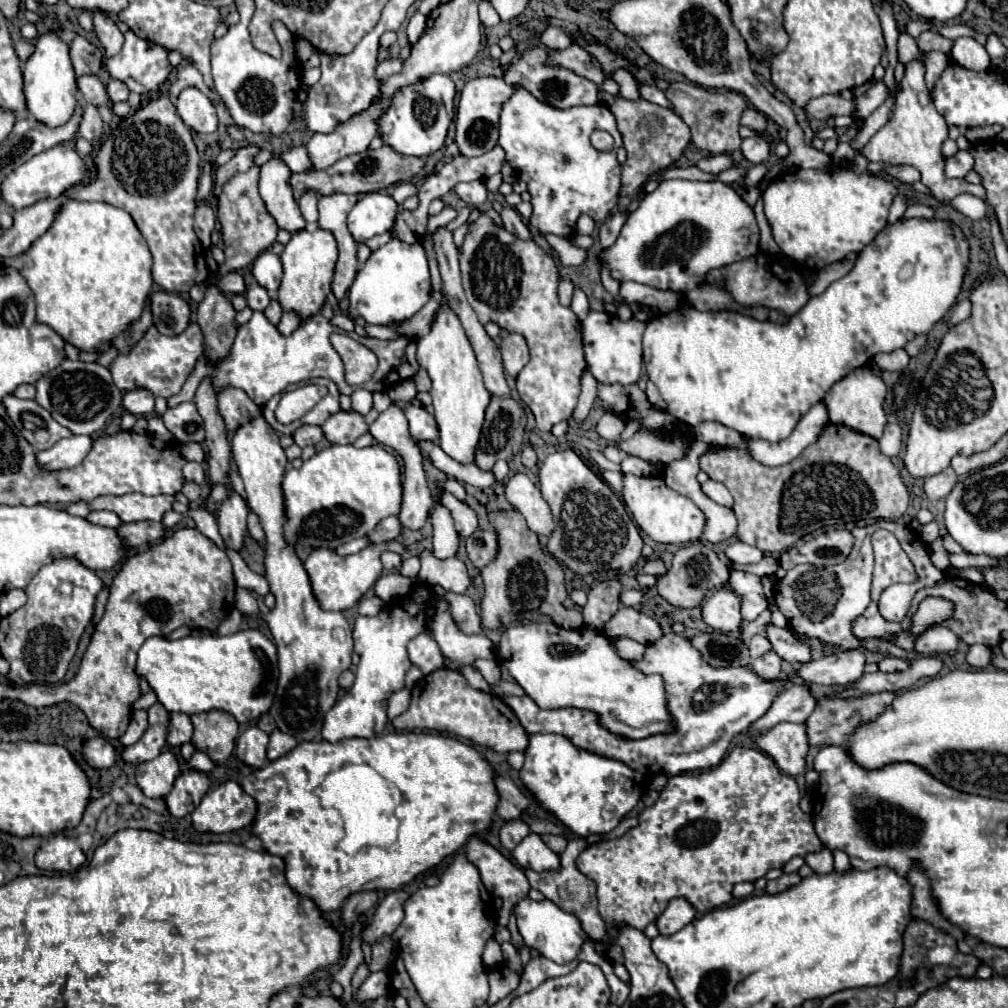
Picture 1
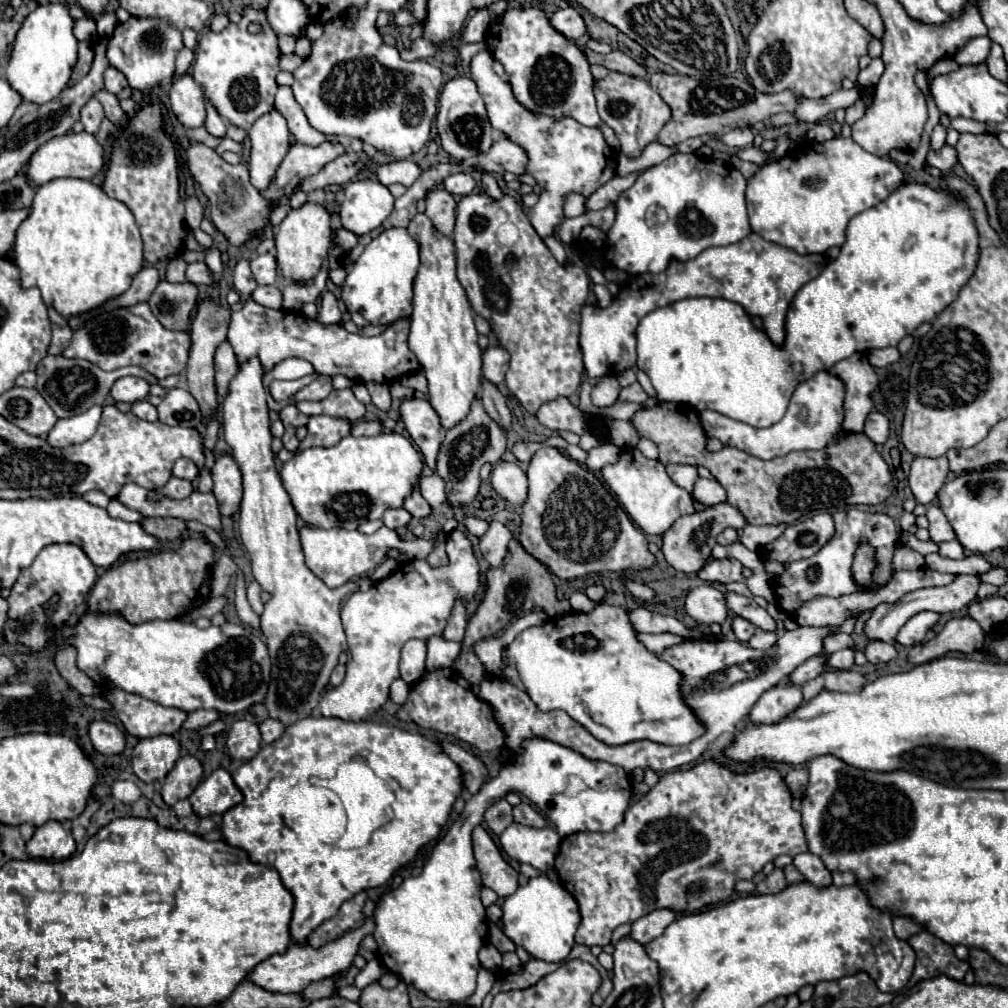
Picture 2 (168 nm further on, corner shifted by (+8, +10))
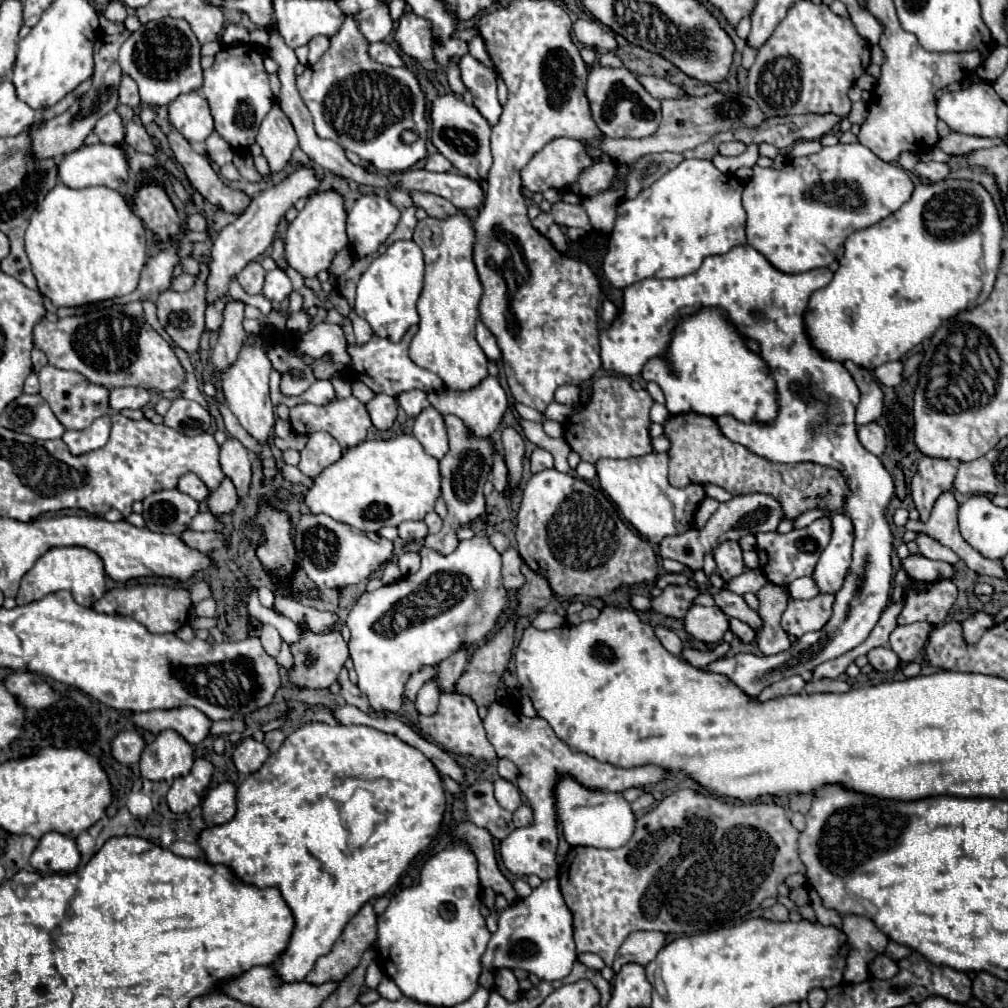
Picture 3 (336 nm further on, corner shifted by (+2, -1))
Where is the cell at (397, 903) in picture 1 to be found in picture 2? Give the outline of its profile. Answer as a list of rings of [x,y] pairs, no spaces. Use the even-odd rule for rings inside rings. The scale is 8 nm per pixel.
[[[372,917],[366,919],[366,923],[360,929],[348,931],[344,937],[320,947],[320,949],[312,949],[310,945],[296,945],[292,943],[286,953],[276,953],[268,959],[264,959],[262,963],[258,963],[250,973],[248,973],[248,981],[252,981],[254,985],[260,985],[264,991],[270,993],[302,993],[310,983],[318,983],[326,977],[332,977],[340,971],[346,971],[352,965],[352,959],[358,951],[358,945],[362,941],[362,937],[366,933],[374,931],[374,921]]]

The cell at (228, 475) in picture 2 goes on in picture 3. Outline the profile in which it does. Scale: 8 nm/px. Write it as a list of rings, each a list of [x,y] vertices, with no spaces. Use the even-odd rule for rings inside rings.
[[[228,438],[220,448],[220,466],[226,478],[236,486],[238,498],[244,498],[250,488],[250,454],[248,450],[234,438]]]

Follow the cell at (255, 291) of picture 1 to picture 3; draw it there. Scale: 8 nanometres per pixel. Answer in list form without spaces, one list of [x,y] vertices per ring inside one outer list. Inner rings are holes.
[[[250,262],[236,278],[238,278],[240,286],[244,288],[244,292],[250,294],[250,296],[254,296],[254,294],[262,292],[264,276],[266,276],[266,270],[258,262]]]

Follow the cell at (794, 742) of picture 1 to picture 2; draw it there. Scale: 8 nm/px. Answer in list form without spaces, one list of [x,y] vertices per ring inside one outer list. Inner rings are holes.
[[[788,679],[768,689],[752,707],[750,721],[752,723],[778,723],[788,713],[792,713],[802,703],[802,691],[798,685]]]

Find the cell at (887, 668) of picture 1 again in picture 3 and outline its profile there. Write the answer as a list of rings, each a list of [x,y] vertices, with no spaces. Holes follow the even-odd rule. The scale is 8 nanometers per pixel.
[[[874,648],[874,650],[870,650],[868,660],[874,666],[874,670],[878,670],[878,672],[890,672],[900,664],[898,656],[890,648]]]

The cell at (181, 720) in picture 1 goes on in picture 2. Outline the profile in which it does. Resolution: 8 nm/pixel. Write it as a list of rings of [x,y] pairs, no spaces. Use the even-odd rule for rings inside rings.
[[[198,709],[198,711],[192,711],[190,713],[190,717],[184,723],[184,729],[202,729],[202,727],[208,727],[216,719],[220,719],[220,713],[218,711]]]

